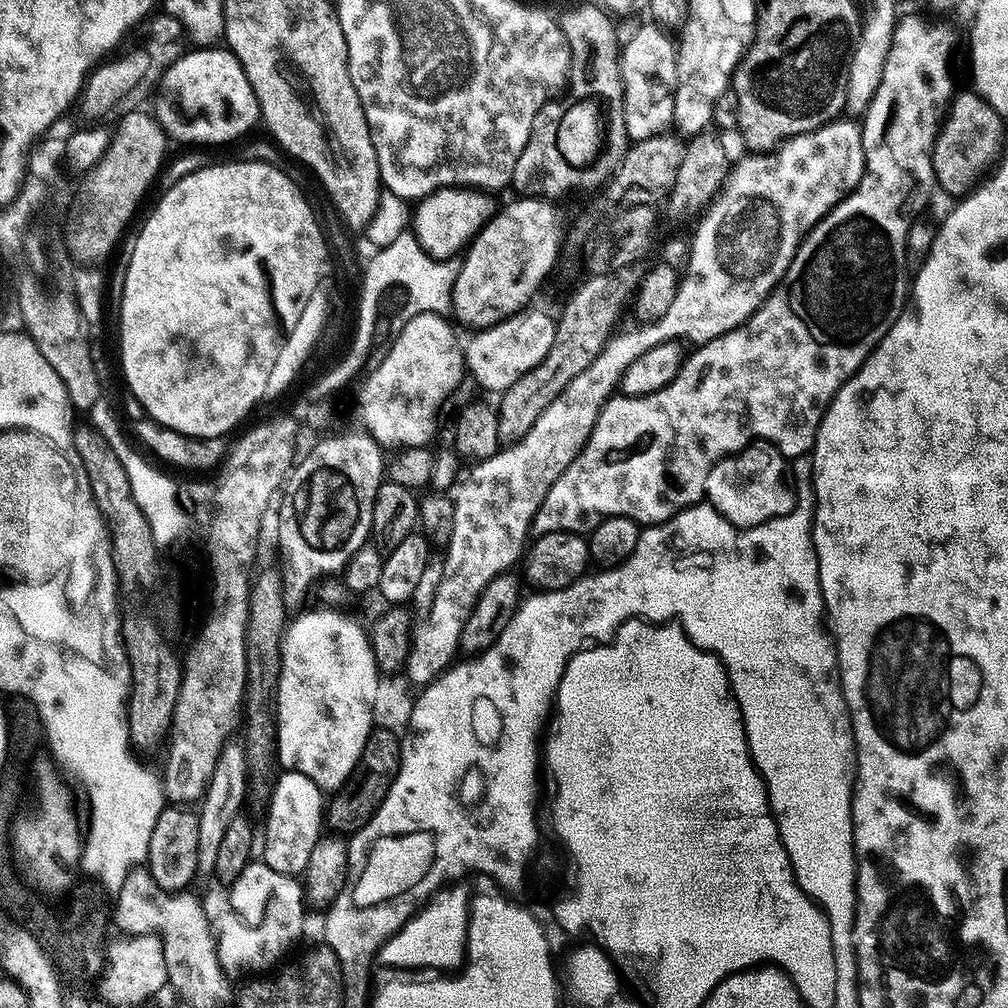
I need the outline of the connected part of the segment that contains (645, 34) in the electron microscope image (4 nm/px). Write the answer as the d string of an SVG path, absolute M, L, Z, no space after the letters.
M647 23L621 47L624 121L629 139L634 142L667 133L673 125L674 94L677 88L676 44L661 25Z

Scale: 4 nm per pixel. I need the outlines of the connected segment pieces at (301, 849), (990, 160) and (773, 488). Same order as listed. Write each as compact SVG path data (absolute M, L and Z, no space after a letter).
M287 769L279 774L270 796L270 806L264 826L264 850L261 857L272 870L299 877L305 873L310 854L322 836L324 792L300 771Z
M974 90L968 92L957 91L953 95L945 113L940 121L940 132L936 135L936 141L932 147L932 165L939 191L949 192L952 198L963 198L985 179L986 173L997 163L1002 151L1000 143L1004 140L1005 117L996 113L990 102L983 100Z
M755 440L743 451L720 460L711 468L705 497L731 527L752 528L794 509L795 491L789 481L786 482L786 476L788 478L788 462L781 452L767 440Z

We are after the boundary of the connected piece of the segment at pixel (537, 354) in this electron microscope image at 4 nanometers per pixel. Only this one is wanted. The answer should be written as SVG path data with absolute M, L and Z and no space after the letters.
M525 309L496 325L479 329L472 334L474 336L470 342L465 343L465 367L478 383L497 389L510 385L549 353L556 333L555 317L542 310L532 309Z

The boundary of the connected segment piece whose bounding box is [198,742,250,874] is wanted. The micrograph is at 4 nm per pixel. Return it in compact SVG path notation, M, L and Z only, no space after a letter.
M225 743L224 748L218 754L218 760L214 766L214 774L206 786L204 795L198 804L198 869L201 873L215 873L215 860L218 859L218 850L222 846L222 838L226 834L226 826L235 816L241 815L244 804L244 795L248 792L248 764L250 757L245 745Z

